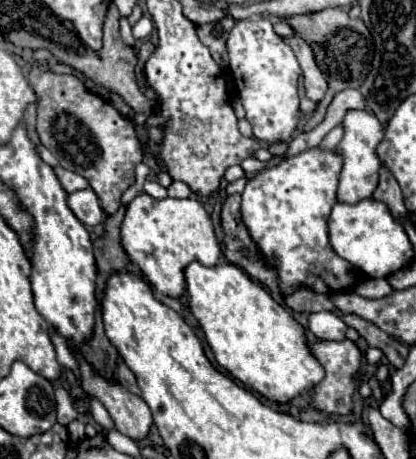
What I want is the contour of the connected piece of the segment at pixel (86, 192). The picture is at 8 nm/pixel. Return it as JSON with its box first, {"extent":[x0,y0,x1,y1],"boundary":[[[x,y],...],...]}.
{"extent":[68,189,102,225],"boundary":[[[80,189],[68,195],[68,207],[72,209],[72,213],[84,223],[84,225],[98,225],[102,223],[102,207],[100,201],[96,197],[96,193],[92,189]]]}

